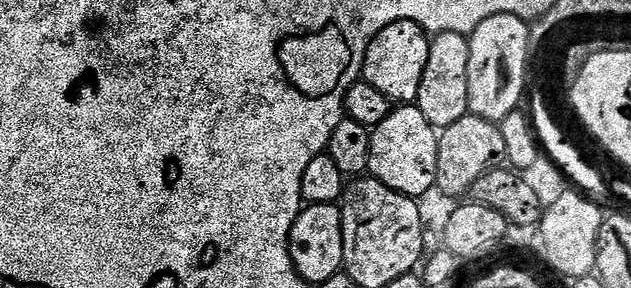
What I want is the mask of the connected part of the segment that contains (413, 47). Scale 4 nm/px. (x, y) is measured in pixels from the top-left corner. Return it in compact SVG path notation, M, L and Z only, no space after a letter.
M398 20L394 24L386 24L378 36L370 44L364 57L363 81L374 84L382 96L386 96L393 104L412 104L418 96L418 88L422 85L422 72L426 72L426 60L430 60L432 43L427 30L410 20Z

